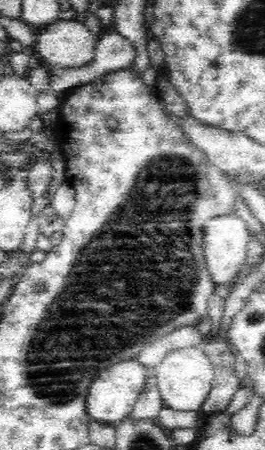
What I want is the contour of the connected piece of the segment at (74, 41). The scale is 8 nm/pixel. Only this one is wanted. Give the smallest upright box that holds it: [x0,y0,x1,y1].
[33,20,97,67]

